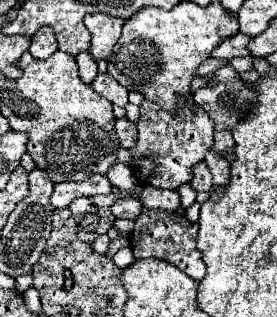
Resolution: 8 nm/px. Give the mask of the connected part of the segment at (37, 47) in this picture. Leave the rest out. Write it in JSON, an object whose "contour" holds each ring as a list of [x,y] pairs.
{"contour":[[[41,27],[35,37],[31,39],[31,47],[29,53],[33,57],[49,57],[51,53],[57,51],[57,39],[51,27]]]}

